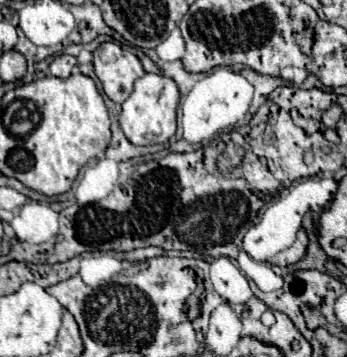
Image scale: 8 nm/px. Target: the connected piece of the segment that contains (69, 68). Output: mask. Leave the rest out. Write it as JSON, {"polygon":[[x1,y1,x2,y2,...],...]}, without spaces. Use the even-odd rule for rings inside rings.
{"polygon":[[60,54,50,62,50,74,58,78,68,78,76,70,76,58,68,54]]}

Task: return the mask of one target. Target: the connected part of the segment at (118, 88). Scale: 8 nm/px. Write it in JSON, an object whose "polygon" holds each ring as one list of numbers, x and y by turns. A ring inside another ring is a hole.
{"polygon":[[104,42,94,50,94,72,106,96,116,104,122,104,130,96,134,80,144,76,140,60,116,42]]}

